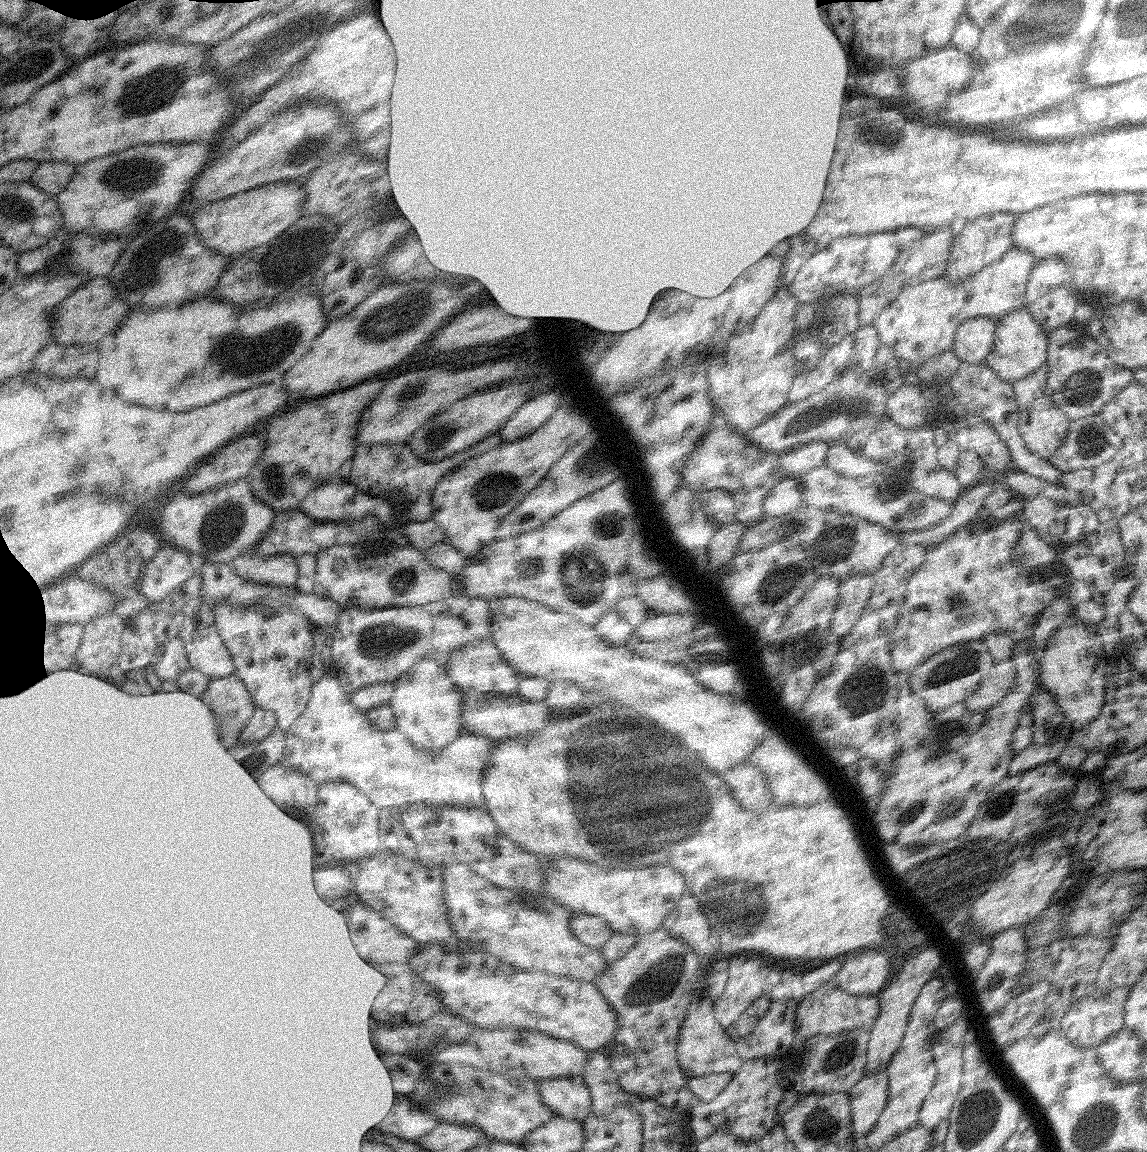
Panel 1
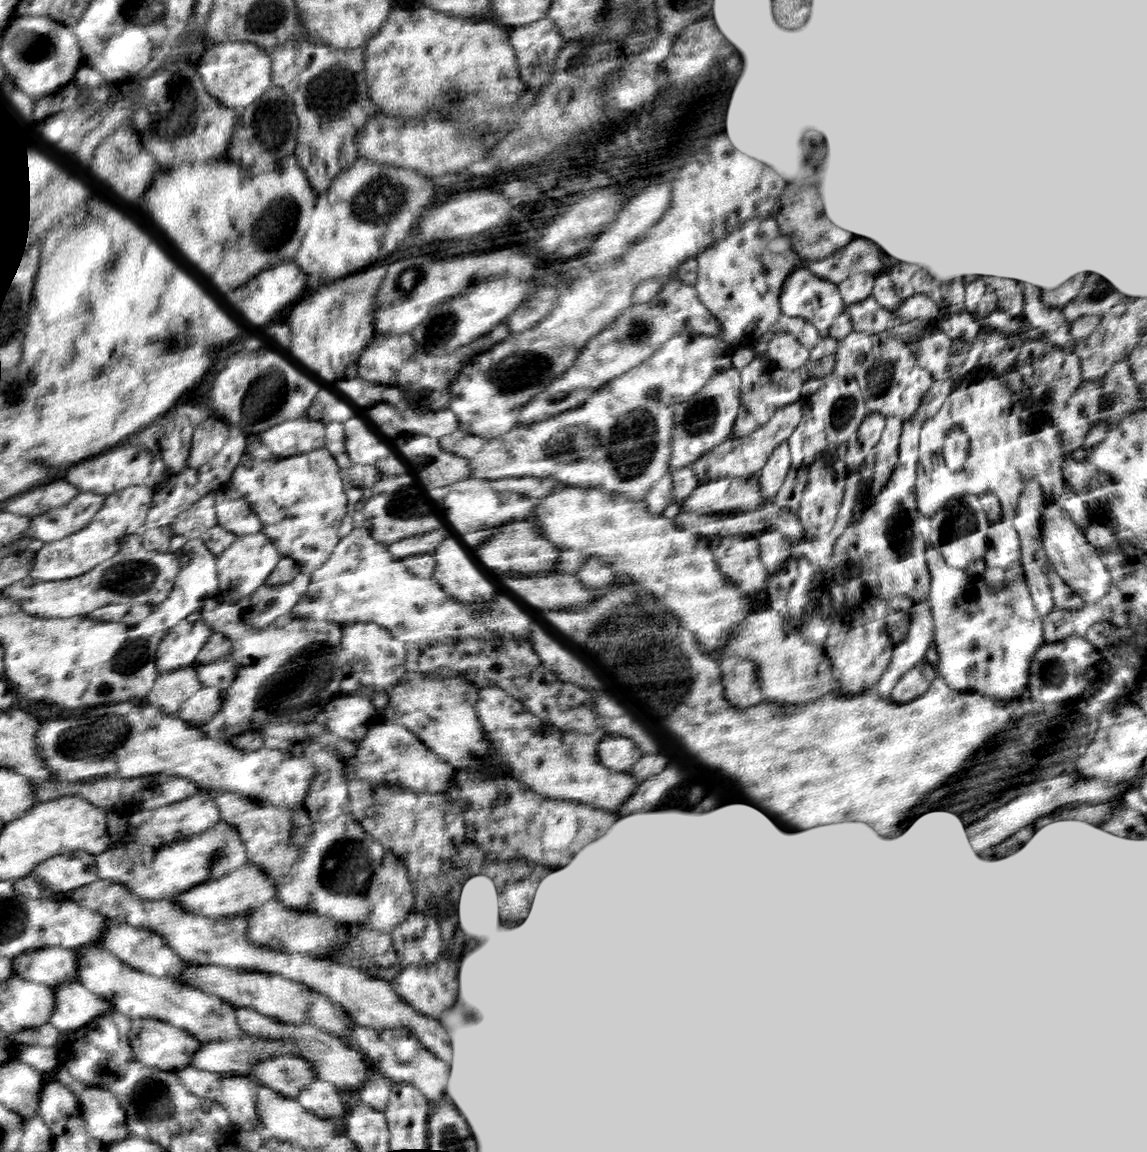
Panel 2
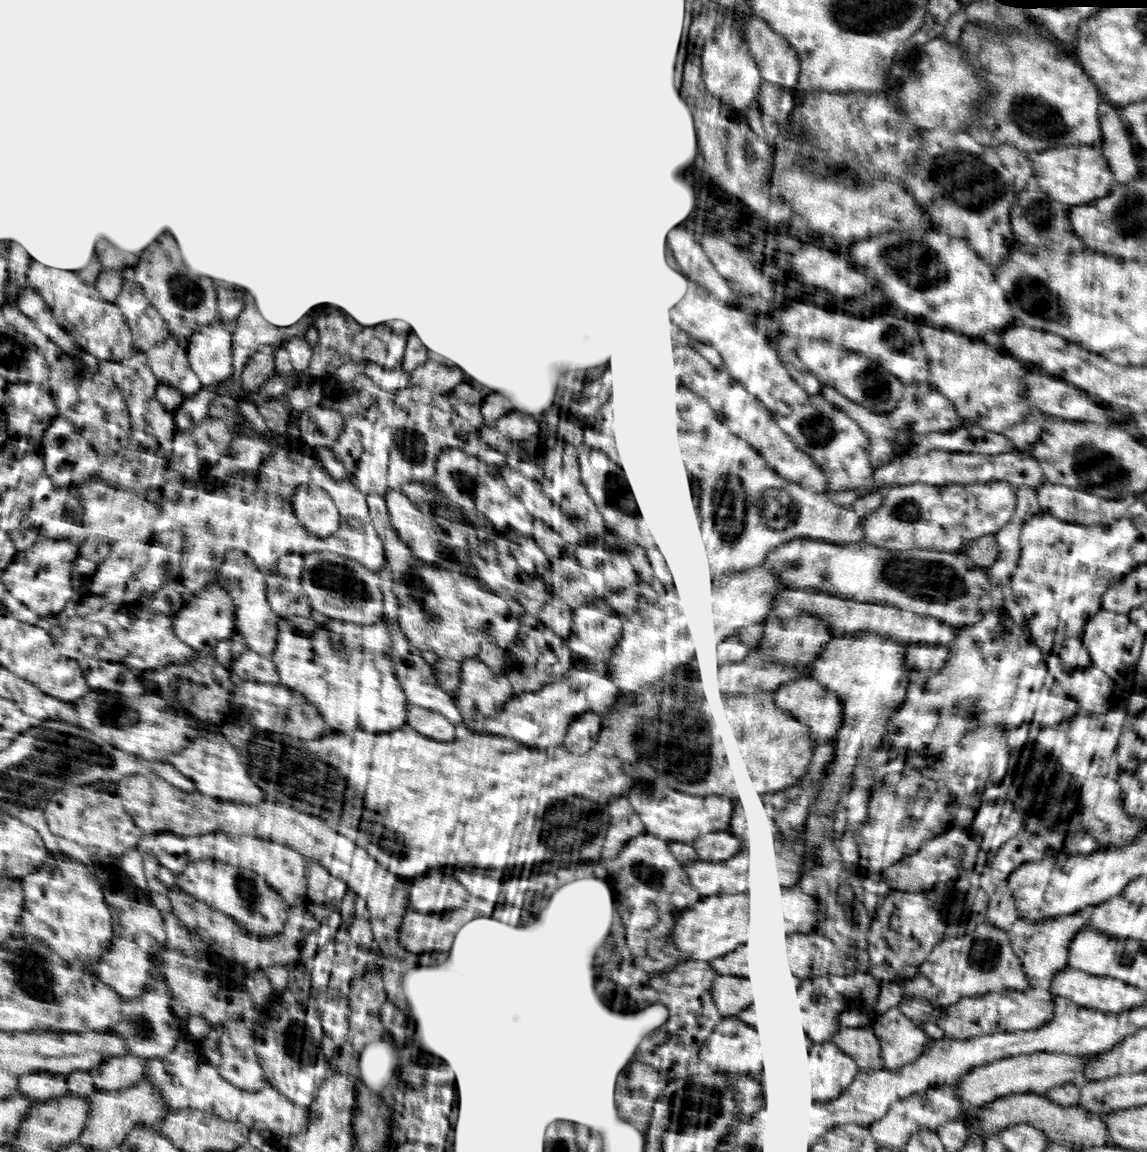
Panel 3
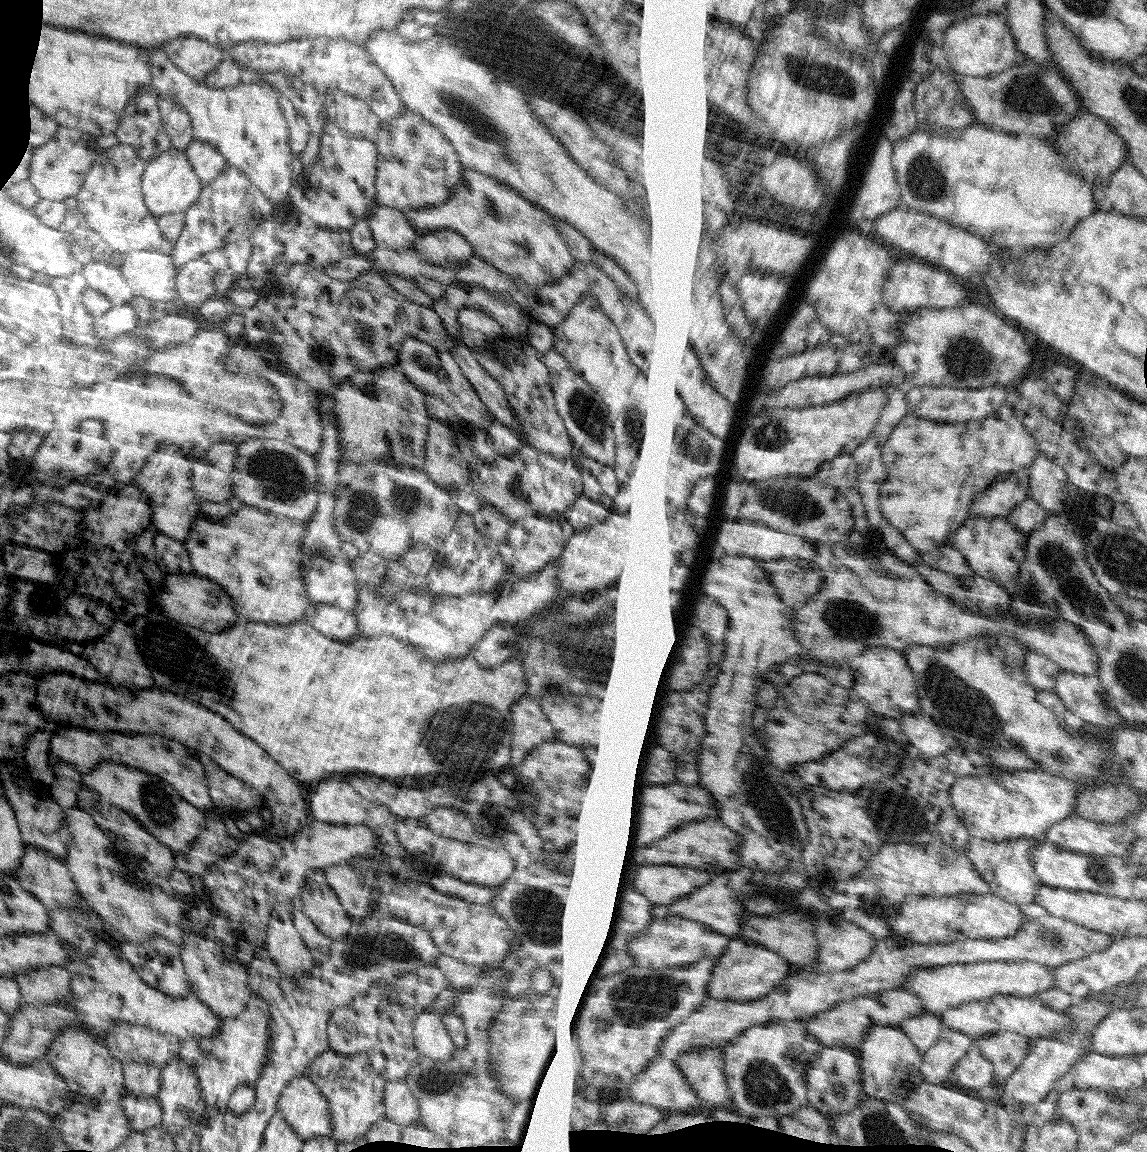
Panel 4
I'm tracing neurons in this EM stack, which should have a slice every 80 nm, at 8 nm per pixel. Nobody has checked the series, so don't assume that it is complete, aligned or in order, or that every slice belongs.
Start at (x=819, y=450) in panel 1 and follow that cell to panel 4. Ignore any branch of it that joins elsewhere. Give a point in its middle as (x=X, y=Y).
(x=391, y=231)

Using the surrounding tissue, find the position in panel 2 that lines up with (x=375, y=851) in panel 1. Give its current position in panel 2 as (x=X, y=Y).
(x=401, y=678)

